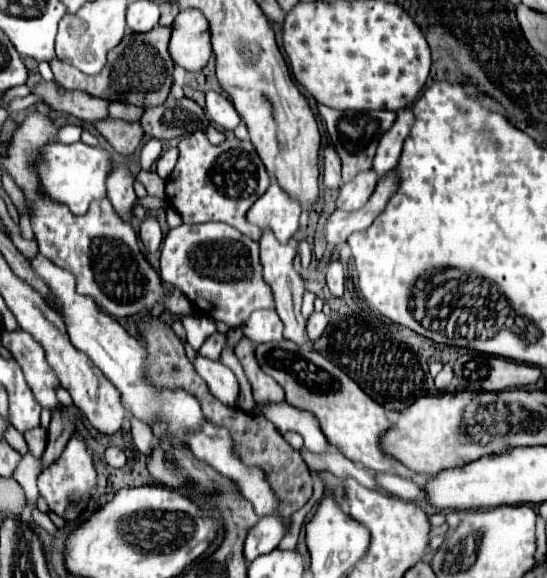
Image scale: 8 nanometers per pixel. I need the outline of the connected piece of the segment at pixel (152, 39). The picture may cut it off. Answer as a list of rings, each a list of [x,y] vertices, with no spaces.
[[[155,26],[145,34],[127,34],[121,44],[109,52],[107,66],[95,76],[87,76],[61,60],[53,60],[51,70],[57,82],[61,82],[67,90],[83,90],[91,96],[117,102],[133,102],[139,106],[159,106],[165,102],[171,90],[171,56],[167,52],[169,36],[169,26]]]

